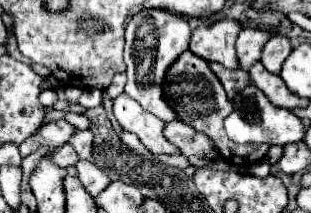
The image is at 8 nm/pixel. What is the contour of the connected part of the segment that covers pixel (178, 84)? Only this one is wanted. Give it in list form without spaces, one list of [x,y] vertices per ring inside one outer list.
[[[185,50],[171,64],[171,70],[167,70],[167,82],[163,82],[163,90],[169,106],[179,114],[179,120],[193,126],[201,134],[207,134],[211,142],[215,142],[215,148],[219,150],[221,158],[225,158],[229,164],[235,164],[235,166],[245,166],[247,162],[253,164],[267,154],[269,150],[267,144],[239,146],[227,138],[223,130],[223,118],[233,110],[233,104],[229,102],[219,78],[215,78],[215,74],[209,70],[209,62],[199,58],[197,54],[191,54],[191,50]]]

